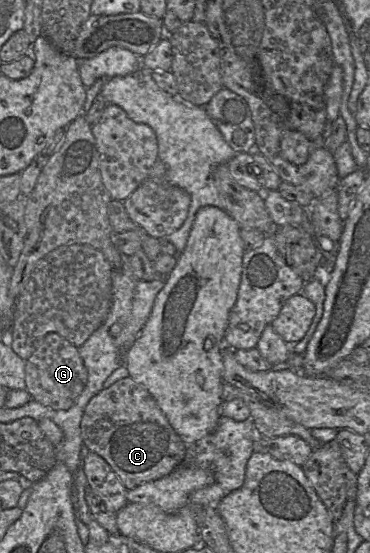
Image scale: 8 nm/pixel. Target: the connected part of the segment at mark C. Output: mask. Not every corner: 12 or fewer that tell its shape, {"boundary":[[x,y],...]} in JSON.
{"boundary":[[130,376],[87,404],[83,444],[126,490],[186,446]]}

